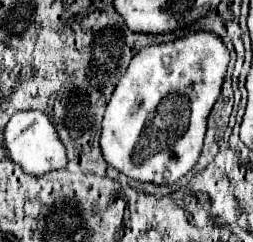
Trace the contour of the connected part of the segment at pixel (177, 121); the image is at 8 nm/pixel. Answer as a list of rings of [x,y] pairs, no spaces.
[[[193,32],[173,42],[163,42],[143,48],[129,64],[127,72],[115,86],[115,92],[107,104],[101,150],[105,160],[123,172],[125,176],[153,184],[175,184],[197,162],[207,130],[207,116],[221,94],[229,64],[229,50],[223,40],[211,32]]]

